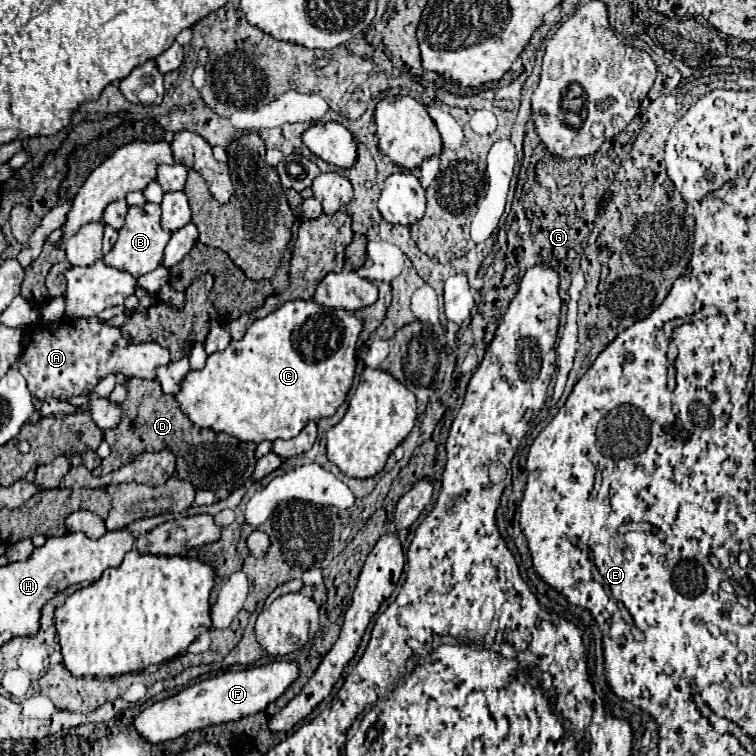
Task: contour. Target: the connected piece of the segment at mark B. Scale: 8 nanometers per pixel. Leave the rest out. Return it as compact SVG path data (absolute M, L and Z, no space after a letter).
M147 202L145 206L131 206L127 212L127 218L125 218L125 226L119 230L119 238L113 244L111 252L105 254L103 262L117 270L125 268L125 272L129 272L135 278L139 278L147 272L153 272L157 266L161 266L163 250L171 238L171 232L161 228L159 218L161 218L161 208L157 204Z

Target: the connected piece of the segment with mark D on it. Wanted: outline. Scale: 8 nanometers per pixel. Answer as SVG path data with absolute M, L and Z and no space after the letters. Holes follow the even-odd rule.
M125 380L127 398L121 404L121 422L117 428L105 430L103 436L111 446L111 454L103 458L103 464L92 471L94 476L101 476L121 468L131 462L141 452L157 452L169 448L177 456L177 474L181 480L191 482L197 490L211 490L217 498L227 498L235 488L243 486L255 468L255 444L241 442L227 434L215 434L211 430L201 430L187 420L181 412L175 396L161 392L157 380ZM231 440L235 442L231 446ZM207 444L207 446L205 446Z

